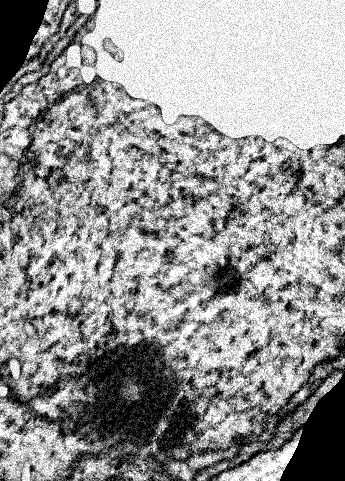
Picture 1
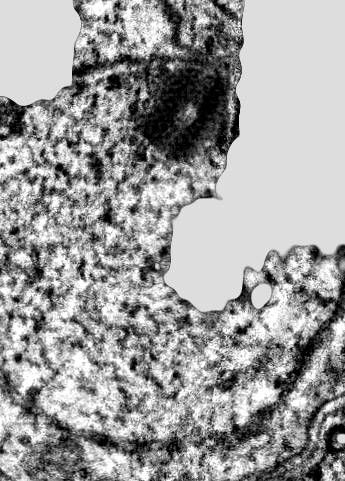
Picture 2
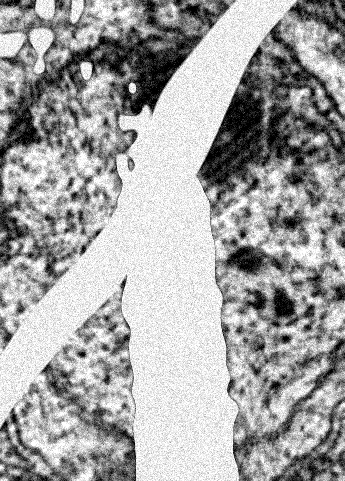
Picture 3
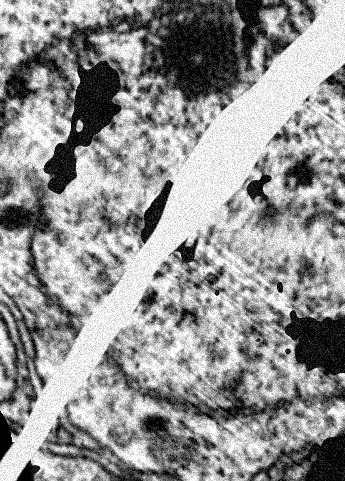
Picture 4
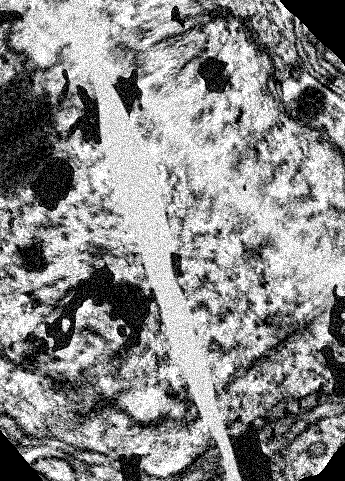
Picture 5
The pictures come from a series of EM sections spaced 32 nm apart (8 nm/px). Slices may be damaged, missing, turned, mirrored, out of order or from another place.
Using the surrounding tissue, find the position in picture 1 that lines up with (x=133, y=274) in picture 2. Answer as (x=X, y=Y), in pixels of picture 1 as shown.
(x=174, y=221)

